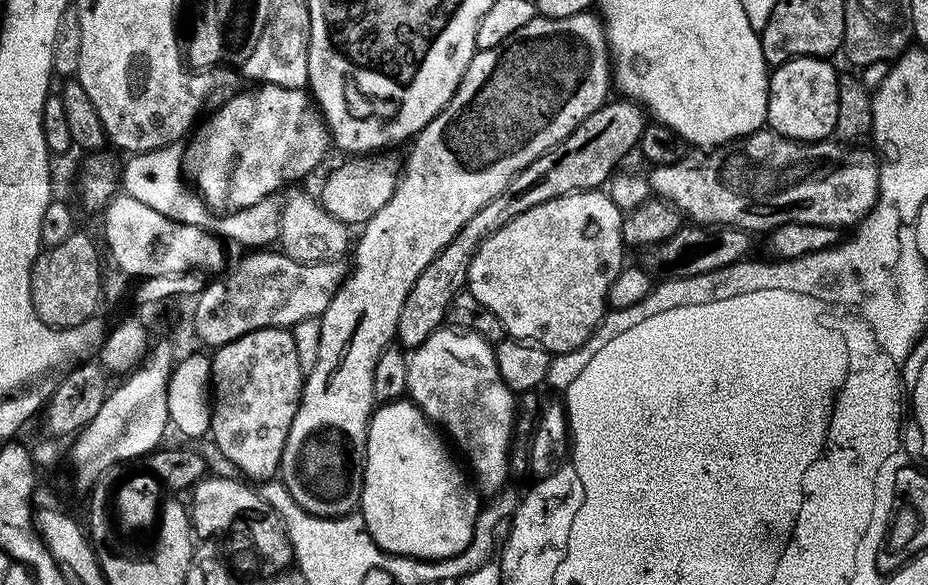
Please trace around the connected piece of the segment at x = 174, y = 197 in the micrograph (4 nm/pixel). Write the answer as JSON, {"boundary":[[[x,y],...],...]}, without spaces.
{"boundary":[[[167,144],[158,150],[150,150],[149,152],[137,152],[129,155],[125,164],[122,164],[122,171],[119,173],[119,183],[122,185],[123,195],[130,198],[138,198],[138,202],[146,202],[146,206],[150,206],[150,210],[158,210],[158,214],[166,214],[166,218],[177,220],[183,224],[190,226],[198,226],[205,230],[211,229],[213,226],[213,213],[207,204],[200,199],[199,195],[191,187],[184,188],[184,180],[186,184],[186,152],[180,144]]]}

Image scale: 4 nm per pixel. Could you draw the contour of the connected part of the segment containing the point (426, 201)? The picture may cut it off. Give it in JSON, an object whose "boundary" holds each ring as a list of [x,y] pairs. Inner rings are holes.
{"boundary":[[[595,11],[579,12],[570,18],[550,18],[537,14],[530,22],[526,22],[526,26],[522,26],[522,30],[510,34],[506,42],[493,48],[479,49],[472,57],[468,69],[464,71],[464,77],[460,79],[450,102],[421,132],[416,133],[410,144],[412,149],[408,152],[408,161],[403,161],[400,181],[396,184],[390,202],[386,202],[386,206],[382,206],[382,210],[378,210],[378,214],[374,214],[374,218],[370,218],[368,223],[359,229],[360,237],[357,240],[355,237],[354,251],[351,253],[353,256],[350,256],[350,271],[324,314],[319,317],[322,338],[318,346],[318,362],[314,362],[314,370],[306,373],[304,391],[300,394],[300,405],[294,414],[294,422],[290,422],[290,430],[286,434],[286,446],[282,450],[278,473],[280,483],[286,485],[298,506],[302,506],[302,510],[306,510],[311,516],[347,516],[357,511],[360,491],[364,485],[364,451],[368,441],[368,422],[372,419],[374,411],[374,362],[378,362],[378,354],[382,354],[382,350],[393,343],[398,326],[398,314],[402,314],[402,302],[406,302],[406,294],[410,294],[414,282],[418,282],[418,274],[422,274],[422,270],[430,266],[435,256],[448,245],[450,238],[454,238],[454,234],[458,234],[458,230],[462,230],[462,226],[470,222],[470,218],[474,218],[474,214],[478,214],[478,210],[482,210],[482,206],[486,206],[486,202],[490,202],[494,194],[502,194],[506,182],[510,182],[514,173],[521,172],[530,162],[534,162],[534,158],[538,158],[546,150],[565,140],[583,120],[594,114],[594,110],[605,104],[610,96],[608,84],[610,88],[608,35],[604,32],[601,17]]]}

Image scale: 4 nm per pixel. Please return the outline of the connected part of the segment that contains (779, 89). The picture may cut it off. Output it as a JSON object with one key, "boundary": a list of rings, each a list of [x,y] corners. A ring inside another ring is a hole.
{"boundary":[[[793,56],[791,60],[787,60],[785,64],[777,64],[771,69],[768,78],[768,118],[767,127],[771,131],[782,134],[791,140],[801,140],[807,144],[812,144],[816,140],[827,140],[835,133],[836,123],[838,122],[838,72],[831,68],[827,59],[818,56]]]}

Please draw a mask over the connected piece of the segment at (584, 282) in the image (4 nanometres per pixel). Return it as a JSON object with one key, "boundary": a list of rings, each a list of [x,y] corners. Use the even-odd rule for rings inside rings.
{"boundary":[[[604,190],[571,192],[565,196],[554,198],[550,202],[542,202],[542,206],[534,206],[530,210],[526,210],[526,214],[518,214],[506,226],[502,226],[502,230],[495,232],[487,242],[480,245],[479,250],[474,254],[474,262],[470,266],[470,274],[468,275],[470,295],[480,305],[481,309],[487,310],[491,315],[499,318],[505,333],[511,339],[541,344],[547,352],[553,354],[574,351],[587,342],[609,311],[607,292],[610,290],[611,283],[618,278],[620,270],[626,264],[626,259],[624,259],[626,245],[622,238],[623,221],[620,208],[615,205],[609,193]]]}

